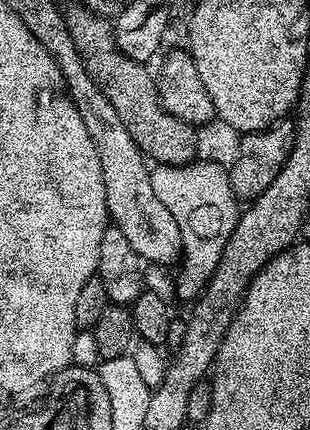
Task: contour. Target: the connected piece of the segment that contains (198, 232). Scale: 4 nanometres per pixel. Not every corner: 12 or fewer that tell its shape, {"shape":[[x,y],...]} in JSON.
{"shape":[[158,164],[180,228],[178,294],[202,293],[238,223],[227,167]]}

